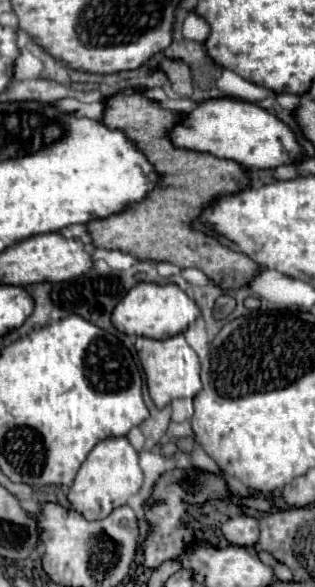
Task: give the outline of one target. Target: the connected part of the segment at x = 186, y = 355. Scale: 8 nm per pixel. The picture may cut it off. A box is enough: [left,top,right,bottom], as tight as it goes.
[136,334,200,408]

